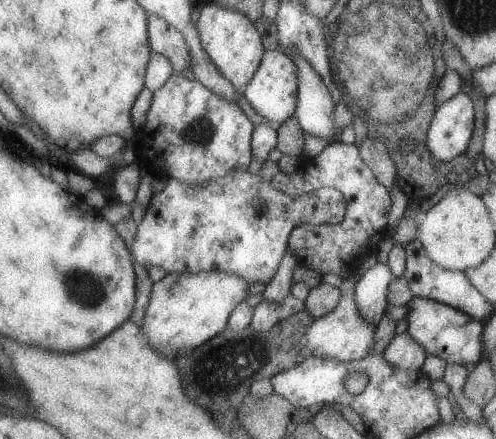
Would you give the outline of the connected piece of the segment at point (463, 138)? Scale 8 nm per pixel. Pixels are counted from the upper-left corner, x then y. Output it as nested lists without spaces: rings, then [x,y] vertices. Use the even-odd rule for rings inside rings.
[[[460,92],[441,104],[434,113],[427,132],[427,147],[437,161],[451,161],[466,154],[474,134],[474,104],[470,95]]]

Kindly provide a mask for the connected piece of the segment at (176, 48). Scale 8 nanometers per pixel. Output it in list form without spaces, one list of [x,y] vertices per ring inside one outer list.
[[[148,13],[149,45],[154,53],[170,59],[176,73],[191,69],[192,57],[184,35],[161,16]]]

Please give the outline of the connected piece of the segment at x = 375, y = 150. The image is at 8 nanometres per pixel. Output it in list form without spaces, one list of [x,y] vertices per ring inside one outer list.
[[[370,136],[358,142],[360,158],[372,169],[374,176],[388,189],[398,182],[397,166],[390,156],[387,146]]]

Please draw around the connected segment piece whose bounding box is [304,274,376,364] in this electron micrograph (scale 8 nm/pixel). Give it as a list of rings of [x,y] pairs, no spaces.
[[[352,274],[343,279],[341,299],[338,306],[326,316],[314,319],[305,330],[307,356],[320,358],[332,357],[338,364],[357,361],[368,356],[372,352],[374,344],[375,326],[368,324],[363,316],[360,316],[355,301],[355,284],[357,274]]]

